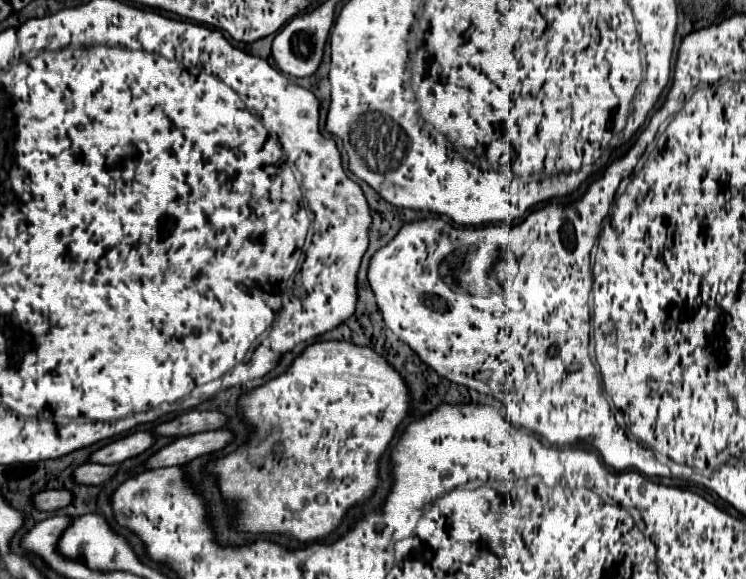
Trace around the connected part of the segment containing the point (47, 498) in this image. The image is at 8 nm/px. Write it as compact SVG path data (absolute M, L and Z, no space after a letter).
M48 489L48 491L40 491L38 495L34 495L34 505L42 511L56 511L56 509L64 509L74 501L72 491L66 489Z

